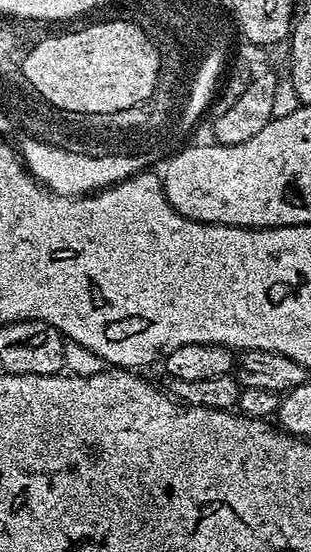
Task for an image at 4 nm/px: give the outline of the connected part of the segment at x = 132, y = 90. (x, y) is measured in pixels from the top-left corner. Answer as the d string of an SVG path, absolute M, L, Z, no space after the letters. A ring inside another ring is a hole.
M98 22L72 34L51 36L44 39L32 52L28 52L26 71L31 82L38 86L48 98L60 106L79 110L114 110L136 102L142 95L149 94L154 82L157 59L154 57L155 42L134 22Z

